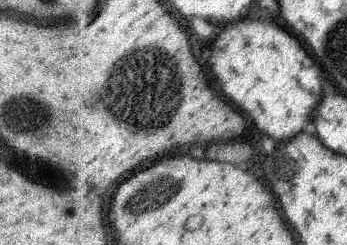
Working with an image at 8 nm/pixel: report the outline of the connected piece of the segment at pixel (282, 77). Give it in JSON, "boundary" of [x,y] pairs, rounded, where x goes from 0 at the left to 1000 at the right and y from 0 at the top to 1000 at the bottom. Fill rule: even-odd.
{"boundary":[[[715,78],[663,102],[617,184],[611,265],[657,400],[726,469],[761,551],[807,584],[870,551],[934,404],[922,257],[801,94]]]}

